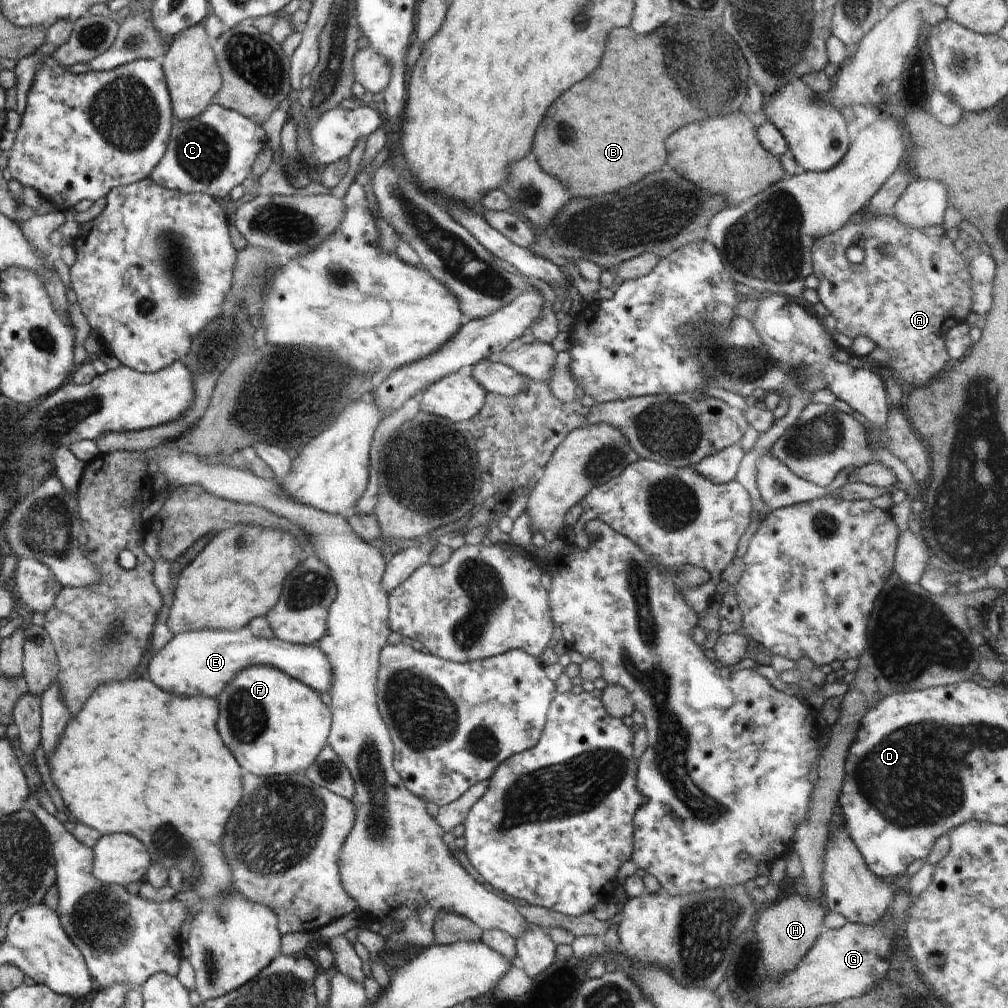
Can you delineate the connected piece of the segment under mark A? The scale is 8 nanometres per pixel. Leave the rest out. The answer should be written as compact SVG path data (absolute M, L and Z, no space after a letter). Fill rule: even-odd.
M865 209L860 213L855 214L848 223L846 223L841 229L835 230L833 233L827 234L824 237L819 237L814 241L811 248L811 259L813 260L813 274L816 275L818 280L820 280L820 285L817 288L817 293L819 296L819 301L826 306L830 315L836 318L835 329L840 332L840 334L845 334L852 339L858 338L859 336L868 336L875 343L876 346L882 350L897 350L902 352L900 358L892 360L891 362L882 362L882 365L889 367L892 372L894 372L895 377L899 382L909 382L910 384L915 384L920 386L932 377L940 374L944 368L946 368L946 363L949 360L949 354L946 350L945 340L946 331L950 330L953 326L965 323L966 315L970 313L972 304L972 293L971 293L971 274L970 274L970 261L964 260L962 252L959 252L953 244L952 234L946 234L946 230L941 224L934 224L933 226L925 226L924 228L915 228L908 225L903 225L896 217L893 215L882 215L879 217L873 217L870 221L865 218ZM862 242L862 248L864 248L864 260L860 264L854 264L846 257L846 250L850 246L854 246ZM882 244L889 244L892 250L891 256L886 256L878 250Z

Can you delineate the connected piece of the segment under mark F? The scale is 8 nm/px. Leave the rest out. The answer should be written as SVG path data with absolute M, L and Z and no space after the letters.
M250 665L242 669L240 674L234 677L223 690L222 698L218 698L218 702L222 702L222 718L218 718L218 730L222 730L222 738L226 738L226 746L230 746L230 750L234 750L234 754L238 754L238 762L242 762L242 768L246 772L252 772L258 776L296 774L296 772L308 768L320 756L321 750L325 748L326 738L329 738L328 732L332 732L330 730L330 708L320 699L320 694L312 687L306 686L302 681L270 665Z

